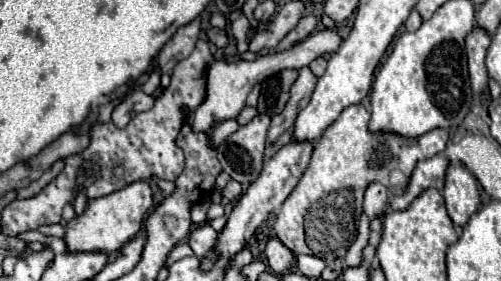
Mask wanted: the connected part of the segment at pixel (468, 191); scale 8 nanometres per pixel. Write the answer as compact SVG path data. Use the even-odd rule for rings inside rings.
M451 161L445 171L445 187L443 199L447 203L449 217L455 225L463 227L465 221L481 207L477 179L457 161Z

